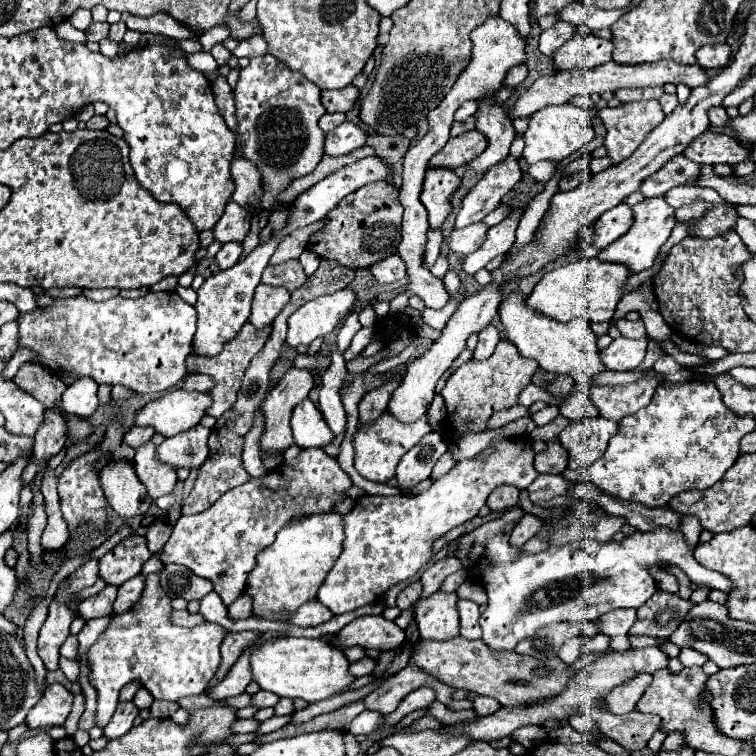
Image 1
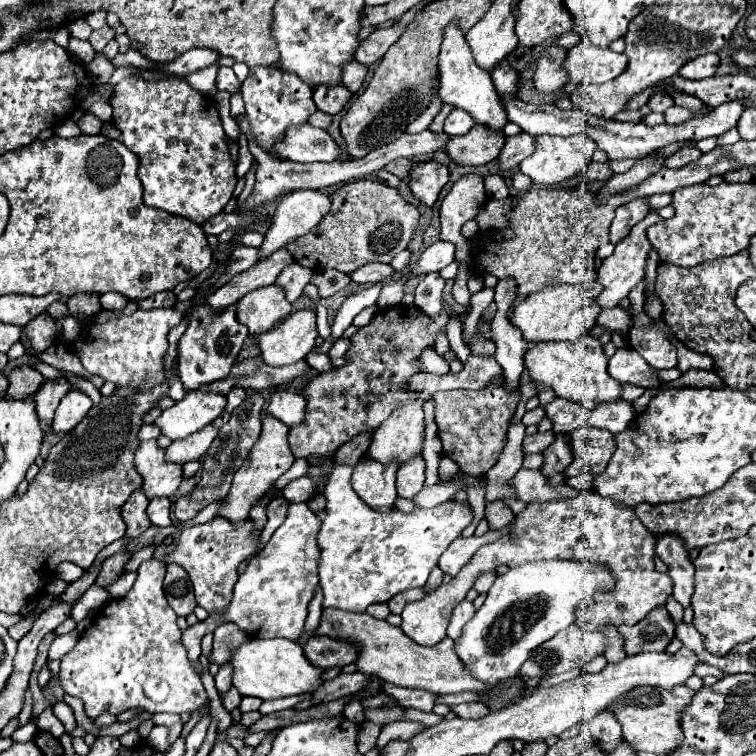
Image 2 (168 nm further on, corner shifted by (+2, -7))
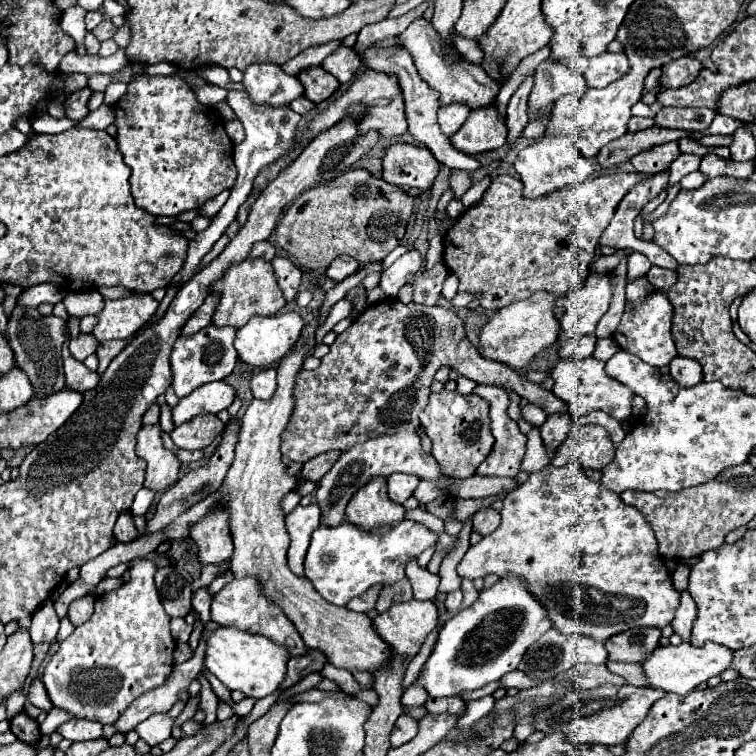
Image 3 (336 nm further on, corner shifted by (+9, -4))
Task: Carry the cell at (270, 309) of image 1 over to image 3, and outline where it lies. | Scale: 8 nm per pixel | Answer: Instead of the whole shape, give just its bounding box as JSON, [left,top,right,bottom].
[212,260,286,328]

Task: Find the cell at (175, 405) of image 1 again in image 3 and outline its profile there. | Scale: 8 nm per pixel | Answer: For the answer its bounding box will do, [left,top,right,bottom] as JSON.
[172,382,234,426]

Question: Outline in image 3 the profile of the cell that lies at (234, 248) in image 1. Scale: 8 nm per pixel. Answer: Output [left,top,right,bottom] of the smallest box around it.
[248,242,276,260]

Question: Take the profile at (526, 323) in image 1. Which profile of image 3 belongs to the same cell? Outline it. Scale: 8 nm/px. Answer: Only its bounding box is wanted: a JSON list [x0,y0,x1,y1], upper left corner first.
[550,356,632,422]

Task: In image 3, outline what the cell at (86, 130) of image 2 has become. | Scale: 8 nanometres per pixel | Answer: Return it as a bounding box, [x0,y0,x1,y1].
[66,88,92,120]

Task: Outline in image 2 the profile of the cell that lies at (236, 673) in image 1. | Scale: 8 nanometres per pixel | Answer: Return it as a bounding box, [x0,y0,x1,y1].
[221,687,241,713]

